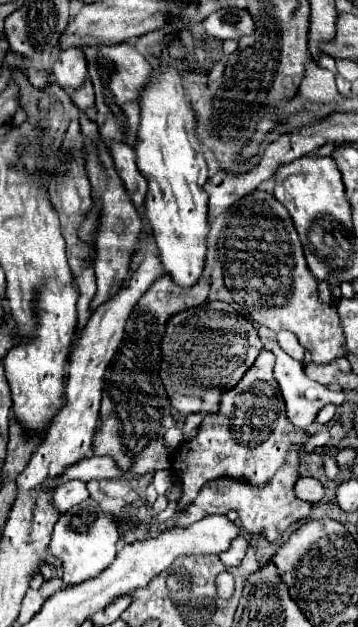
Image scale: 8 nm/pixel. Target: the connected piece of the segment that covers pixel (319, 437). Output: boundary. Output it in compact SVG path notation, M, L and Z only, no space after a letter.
M322 429L322 431L314 433L314 435L310 435L310 441L306 443L306 449L308 449L308 451L312 451L312 449L316 449L316 447L322 447L322 445L326 445L326 443L328 443L328 439L330 439L328 431L326 431L326 429Z

